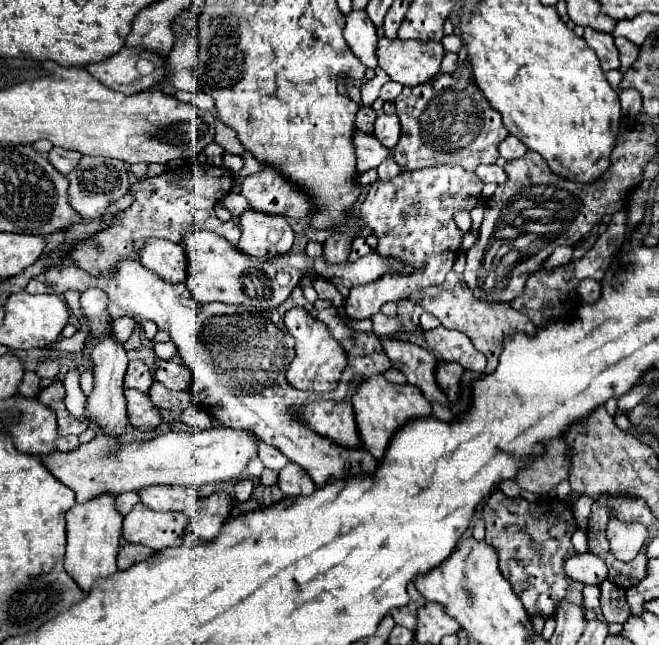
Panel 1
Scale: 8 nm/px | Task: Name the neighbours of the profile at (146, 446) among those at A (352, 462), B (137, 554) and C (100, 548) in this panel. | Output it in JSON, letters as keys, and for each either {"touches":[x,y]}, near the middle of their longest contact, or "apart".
{"A":{"touches":[237,428]},"B":"apart","C":{"touches":[96,497]}}

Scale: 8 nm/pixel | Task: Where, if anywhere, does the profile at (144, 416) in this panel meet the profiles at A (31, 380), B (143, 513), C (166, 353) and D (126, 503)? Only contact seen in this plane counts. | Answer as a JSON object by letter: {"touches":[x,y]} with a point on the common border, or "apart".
{"A":"apart","B":"apart","C":"apart","D":"apart"}

